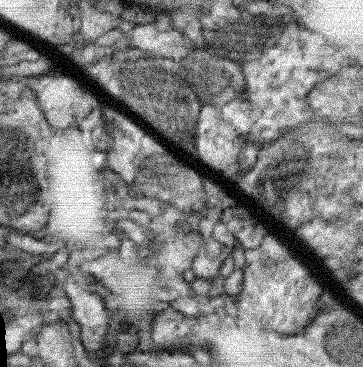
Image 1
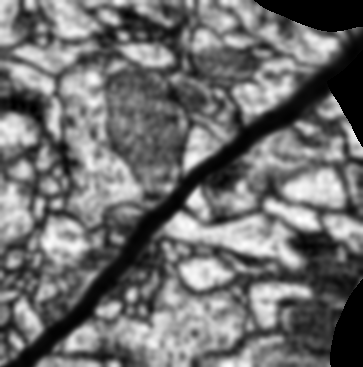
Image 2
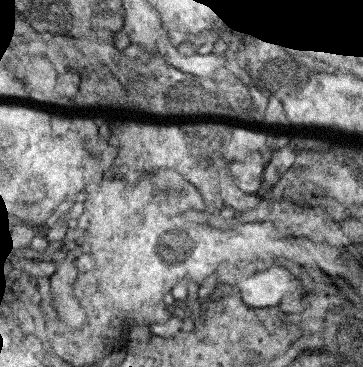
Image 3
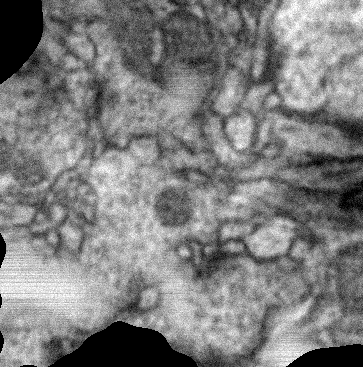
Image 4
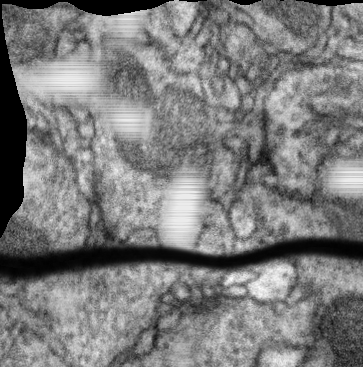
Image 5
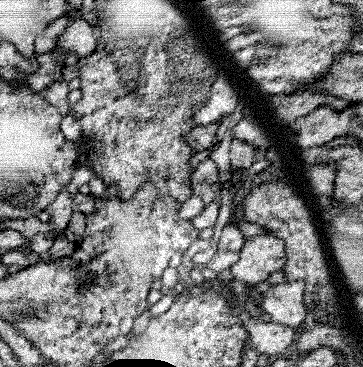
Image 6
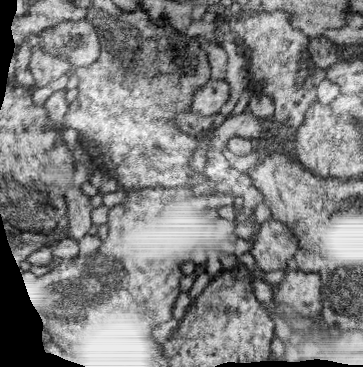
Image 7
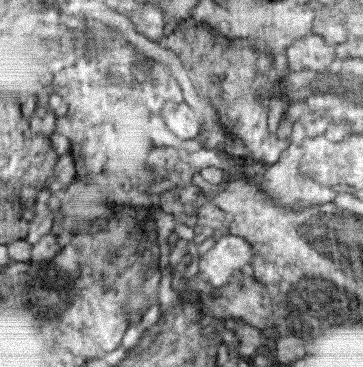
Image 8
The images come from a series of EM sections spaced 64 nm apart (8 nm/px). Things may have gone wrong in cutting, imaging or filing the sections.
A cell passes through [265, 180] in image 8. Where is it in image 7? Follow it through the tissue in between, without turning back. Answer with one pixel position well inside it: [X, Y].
[330, 144]

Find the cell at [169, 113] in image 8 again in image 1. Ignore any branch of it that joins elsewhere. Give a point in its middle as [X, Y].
[219, 146]

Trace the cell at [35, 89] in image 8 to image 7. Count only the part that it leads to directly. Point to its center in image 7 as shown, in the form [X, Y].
[48, 69]

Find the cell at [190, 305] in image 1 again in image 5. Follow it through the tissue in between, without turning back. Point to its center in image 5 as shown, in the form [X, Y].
[166, 322]

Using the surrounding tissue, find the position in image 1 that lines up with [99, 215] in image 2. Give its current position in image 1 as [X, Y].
[135, 167]

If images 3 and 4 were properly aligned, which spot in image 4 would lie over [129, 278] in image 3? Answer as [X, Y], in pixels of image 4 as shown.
[133, 240]

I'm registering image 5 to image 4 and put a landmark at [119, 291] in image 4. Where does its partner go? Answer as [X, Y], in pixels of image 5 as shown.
[117, 334]

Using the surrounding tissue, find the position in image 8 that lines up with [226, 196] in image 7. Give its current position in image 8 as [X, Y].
[191, 217]

